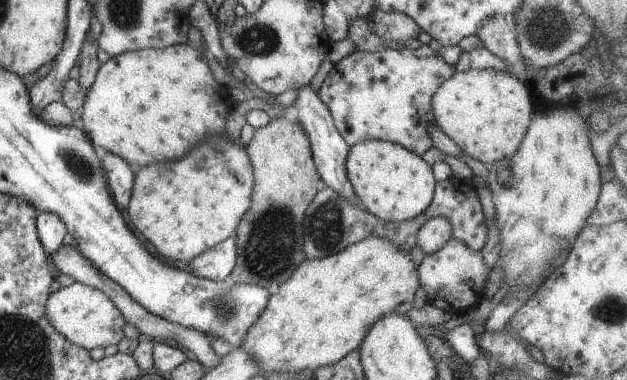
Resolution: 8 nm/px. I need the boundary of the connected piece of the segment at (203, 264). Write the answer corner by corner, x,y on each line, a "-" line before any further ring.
235,233
206,249
188,261
191,272
198,278
226,281
236,260

